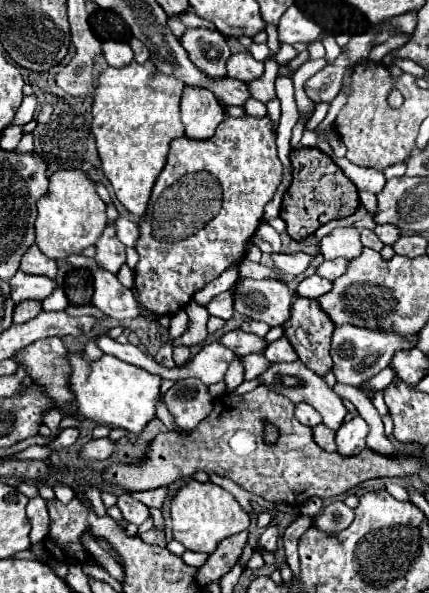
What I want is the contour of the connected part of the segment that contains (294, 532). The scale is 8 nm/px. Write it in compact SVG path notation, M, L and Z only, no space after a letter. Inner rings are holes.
M299 516L283 534L283 544L285 544L285 554L287 554L287 564L293 572L293 576L299 576L299 558L297 558L297 540L299 536L313 524L311 518Z

